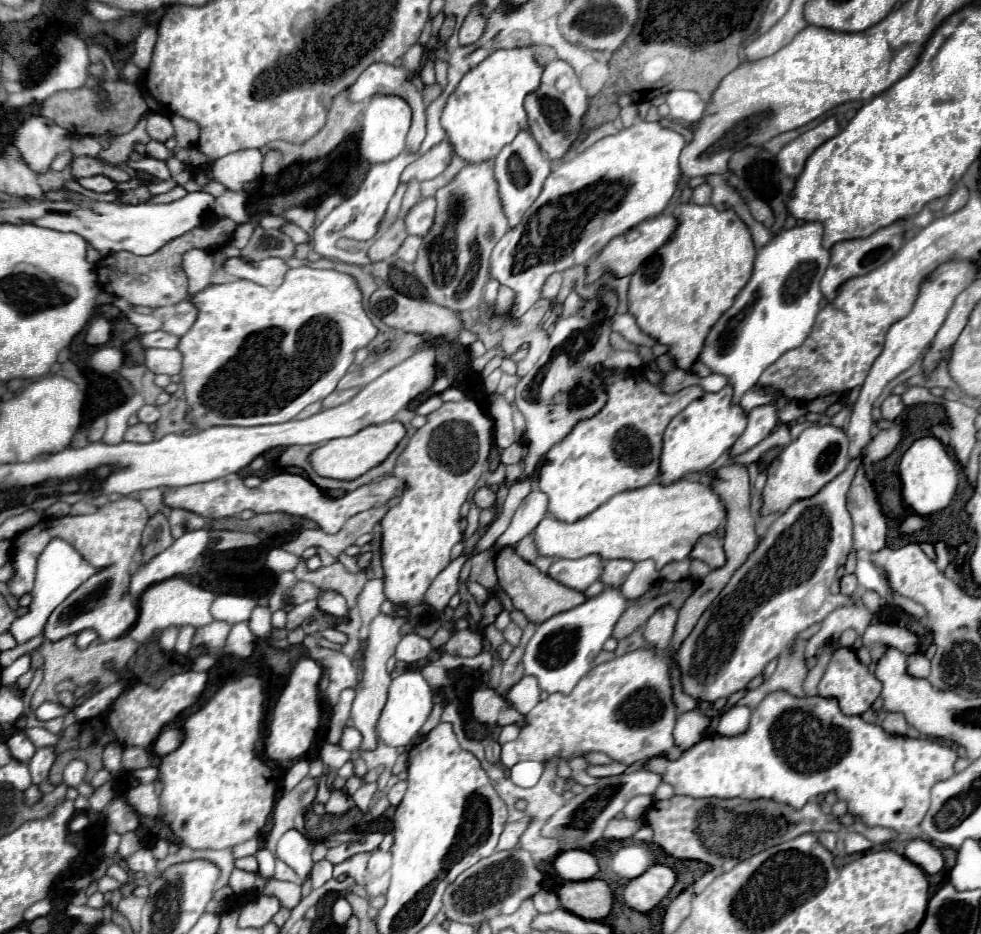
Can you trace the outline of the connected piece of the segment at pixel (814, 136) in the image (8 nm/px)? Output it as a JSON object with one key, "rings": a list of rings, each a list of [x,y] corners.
{"rings":[[[834,116],[826,118],[824,122],[820,122],[816,128],[800,134],[796,140],[792,140],[790,144],[786,144],[778,154],[776,154],[776,162],[782,174],[790,176],[790,178],[798,178],[798,174],[804,168],[806,158],[826,140],[830,140],[832,136],[838,134],[838,122]]]}

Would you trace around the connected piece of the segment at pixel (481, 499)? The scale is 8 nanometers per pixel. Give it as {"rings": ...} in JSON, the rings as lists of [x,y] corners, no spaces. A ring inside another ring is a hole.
{"rings":[[[482,486],[476,490],[474,494],[474,502],[478,508],[494,508],[496,504],[496,494],[488,488],[488,486]]]}

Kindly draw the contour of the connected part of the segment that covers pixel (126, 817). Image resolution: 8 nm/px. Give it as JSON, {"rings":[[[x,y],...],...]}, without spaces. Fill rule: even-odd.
{"rings":[[[116,796],[106,806],[106,822],[108,822],[110,830],[114,830],[118,834],[124,834],[124,832],[136,830],[136,826],[138,826],[138,814],[134,812],[134,808],[130,808],[126,804],[124,798]]]}

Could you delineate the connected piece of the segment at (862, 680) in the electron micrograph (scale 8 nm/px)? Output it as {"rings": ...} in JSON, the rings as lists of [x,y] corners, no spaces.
{"rings":[[[842,646],[832,652],[828,668],[818,684],[818,694],[836,698],[840,704],[840,710],[848,716],[864,714],[874,704],[874,700],[880,696],[880,690],[882,690],[882,682],[856,658],[856,652],[852,648],[842,648]]]}

